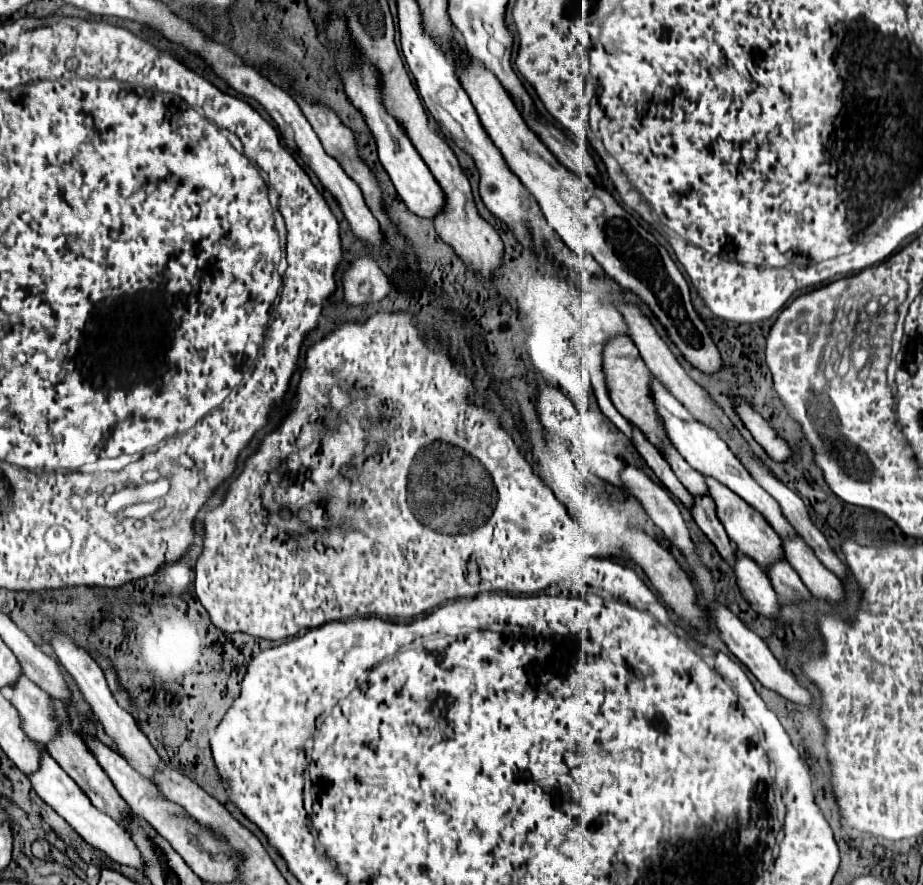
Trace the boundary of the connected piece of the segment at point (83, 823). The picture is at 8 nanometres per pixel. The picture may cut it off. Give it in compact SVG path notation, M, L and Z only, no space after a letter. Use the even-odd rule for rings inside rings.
M45 752L43 756L43 762L41 762L41 768L39 772L35 772L33 776L29 776L35 792L41 796L41 800L49 806L53 806L53 810L65 818L73 828L75 832L87 842L91 844L93 848L105 852L107 856L111 856L115 862L119 864L125 864L125 866L133 866L133 868L145 868L145 860L139 852L139 848L135 846L135 842L131 840L129 832L117 824L111 816L105 816L105 812L99 812L91 800L85 796L85 792L67 776L67 772L63 772L63 768Z

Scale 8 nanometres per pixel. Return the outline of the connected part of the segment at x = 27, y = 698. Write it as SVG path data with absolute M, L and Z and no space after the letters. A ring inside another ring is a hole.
M21 676L13 688L3 688L1 694L19 710L23 728L29 736L33 736L33 740L47 744L59 734L59 720L53 710L53 700L27 676Z

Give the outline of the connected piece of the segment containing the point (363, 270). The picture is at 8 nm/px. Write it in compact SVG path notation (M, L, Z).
M359 256L351 262L351 268L343 276L343 286L345 300L353 306L381 302L391 290L387 276L369 256Z

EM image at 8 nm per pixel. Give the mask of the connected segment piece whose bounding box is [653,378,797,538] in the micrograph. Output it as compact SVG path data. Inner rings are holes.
M653 378L653 396L657 400L657 412L661 414L661 418L665 422L665 428L669 432L669 438L671 438L673 446L689 462L691 468L697 468L699 474L709 476L709 478L721 482L723 486L727 486L729 490L733 490L739 498L743 498L749 506L753 506L761 516L765 516L765 520L779 534L779 538L789 538L789 536L793 538L797 534L793 530L793 526L785 520L777 500L773 500L773 496L769 496L751 478L751 474L745 470L745 466L733 456L733 452L729 452L727 444L723 440L719 440L719 436L709 426L693 420L693 416L689 416L689 412L685 412L685 408L681 408L681 404L677 404L677 400L673 400L673 396L669 396L669 392L665 392L665 388L661 386L661 382L657 378Z

